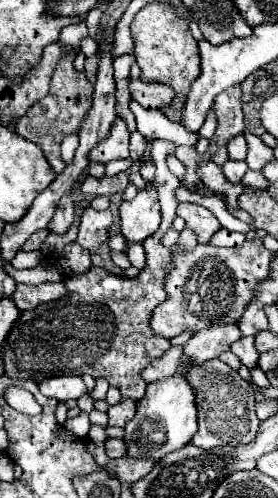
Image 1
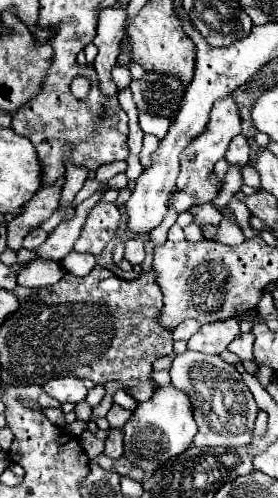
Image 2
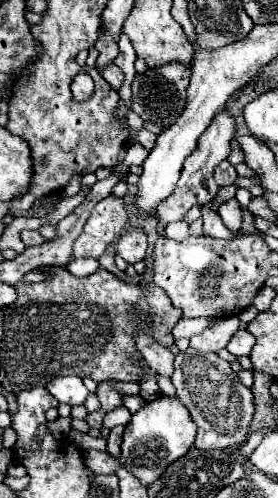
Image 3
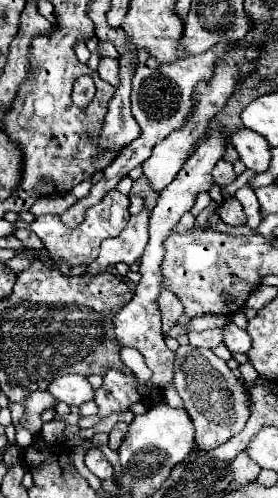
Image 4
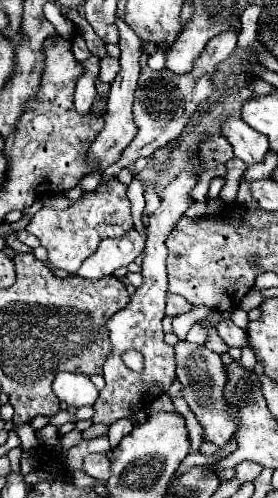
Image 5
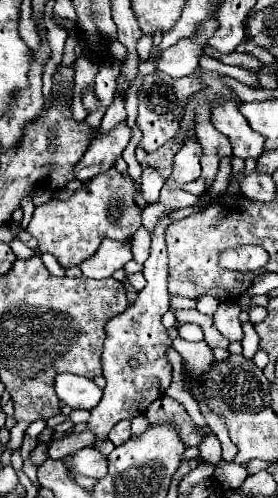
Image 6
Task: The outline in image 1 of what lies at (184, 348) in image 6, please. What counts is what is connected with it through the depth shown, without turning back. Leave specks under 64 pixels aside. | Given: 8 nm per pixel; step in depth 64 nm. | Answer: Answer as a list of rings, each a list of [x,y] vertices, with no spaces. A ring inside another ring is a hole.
[[[188,358],[178,360],[176,374],[182,376],[194,390],[196,408],[198,408],[198,432],[192,438],[192,444],[200,448],[216,446],[240,446],[254,440],[258,432],[258,418],[254,410],[254,392],[252,386],[228,364],[218,358],[206,362],[192,362]]]

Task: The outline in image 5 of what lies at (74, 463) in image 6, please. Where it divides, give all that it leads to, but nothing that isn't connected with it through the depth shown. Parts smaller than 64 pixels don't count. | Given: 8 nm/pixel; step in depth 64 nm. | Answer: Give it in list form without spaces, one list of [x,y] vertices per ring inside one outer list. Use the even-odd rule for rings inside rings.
[[[88,454],[88,456],[84,456],[82,458],[82,470],[88,476],[92,476],[92,478],[96,478],[100,482],[108,480],[108,476],[110,476],[108,456],[106,454]]]

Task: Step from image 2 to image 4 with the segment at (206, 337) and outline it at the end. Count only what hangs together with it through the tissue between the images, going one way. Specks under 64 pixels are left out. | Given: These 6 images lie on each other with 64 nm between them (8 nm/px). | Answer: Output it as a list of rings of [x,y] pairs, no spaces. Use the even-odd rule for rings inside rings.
[[[220,328],[204,330],[204,332],[190,332],[188,338],[190,338],[190,344],[198,346],[198,348],[214,348],[214,346],[218,346],[222,342]]]

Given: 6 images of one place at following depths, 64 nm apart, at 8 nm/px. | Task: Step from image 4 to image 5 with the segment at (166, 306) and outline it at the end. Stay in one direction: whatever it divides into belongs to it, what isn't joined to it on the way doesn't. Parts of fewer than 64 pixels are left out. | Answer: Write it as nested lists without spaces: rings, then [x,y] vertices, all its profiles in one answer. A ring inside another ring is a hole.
[[[168,294],[166,314],[178,316],[178,314],[184,314],[184,312],[190,312],[190,310],[192,310],[192,304],[188,300],[184,300],[182,296],[176,296],[176,294]]]

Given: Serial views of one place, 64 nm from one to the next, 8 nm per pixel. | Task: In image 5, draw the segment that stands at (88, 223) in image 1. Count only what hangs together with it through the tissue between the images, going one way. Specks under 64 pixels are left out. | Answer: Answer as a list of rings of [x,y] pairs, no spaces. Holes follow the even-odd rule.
[[[118,178],[102,180],[94,190],[84,192],[80,200],[74,200],[64,210],[42,208],[38,210],[26,230],[34,234],[40,244],[48,250],[48,260],[66,272],[76,272],[80,264],[92,256],[104,238],[120,238],[134,228],[130,200],[126,196],[128,186],[122,184]]]

